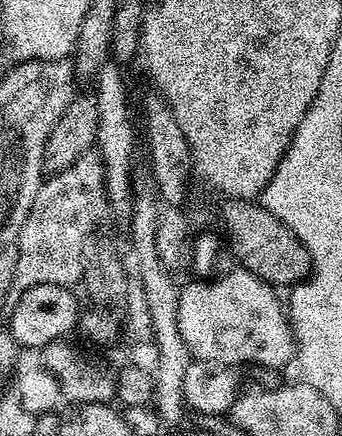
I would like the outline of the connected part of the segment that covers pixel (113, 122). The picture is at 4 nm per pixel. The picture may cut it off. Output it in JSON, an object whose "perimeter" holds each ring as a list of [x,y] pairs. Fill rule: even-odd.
{"perimeter":[[[109,61],[95,77],[97,82],[97,93],[94,100],[98,107],[97,121],[97,154],[103,160],[105,172],[105,182],[107,184],[107,198],[112,204],[126,204],[130,200],[131,194],[131,175],[127,166],[131,163],[131,142],[135,135],[131,132],[131,115],[129,113],[129,99],[127,97],[127,87],[121,75],[120,64]]]}

